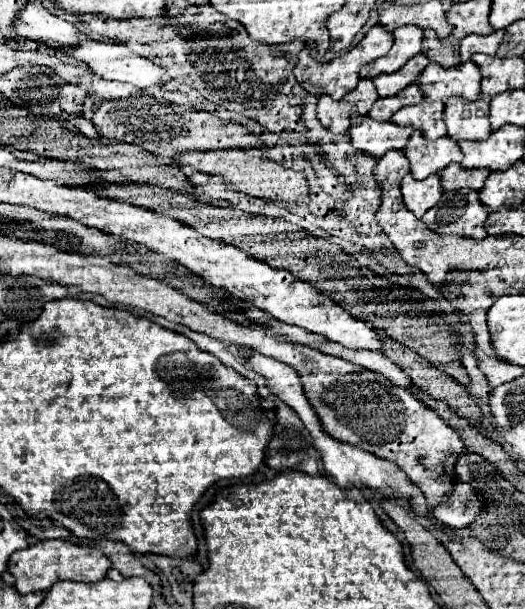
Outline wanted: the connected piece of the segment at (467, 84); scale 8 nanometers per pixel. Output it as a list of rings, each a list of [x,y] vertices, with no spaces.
[[[471,60],[457,68],[441,68],[431,62],[423,70],[419,82],[429,100],[445,100],[449,96],[477,100],[481,94],[481,72],[477,72],[477,66],[473,66]]]

